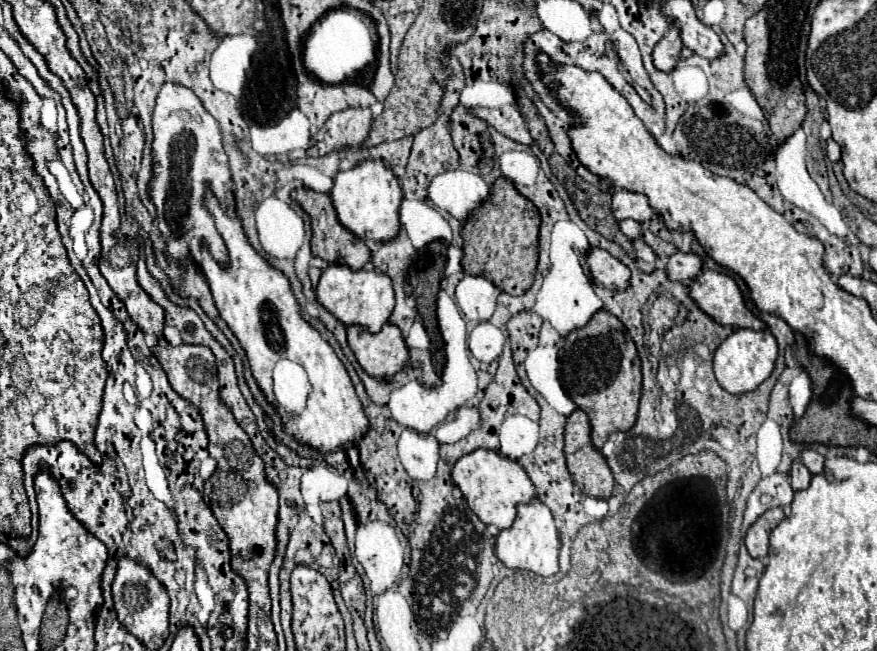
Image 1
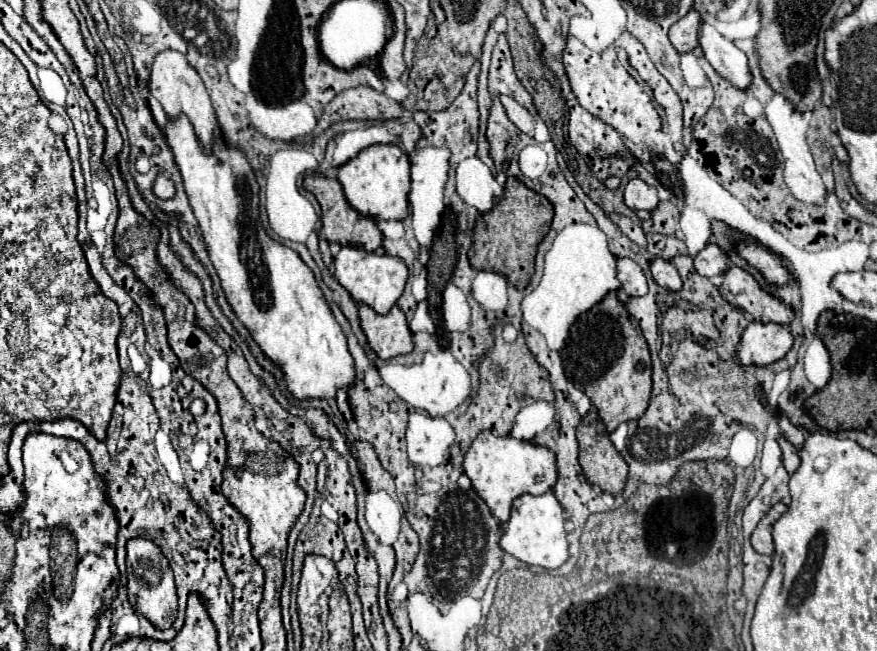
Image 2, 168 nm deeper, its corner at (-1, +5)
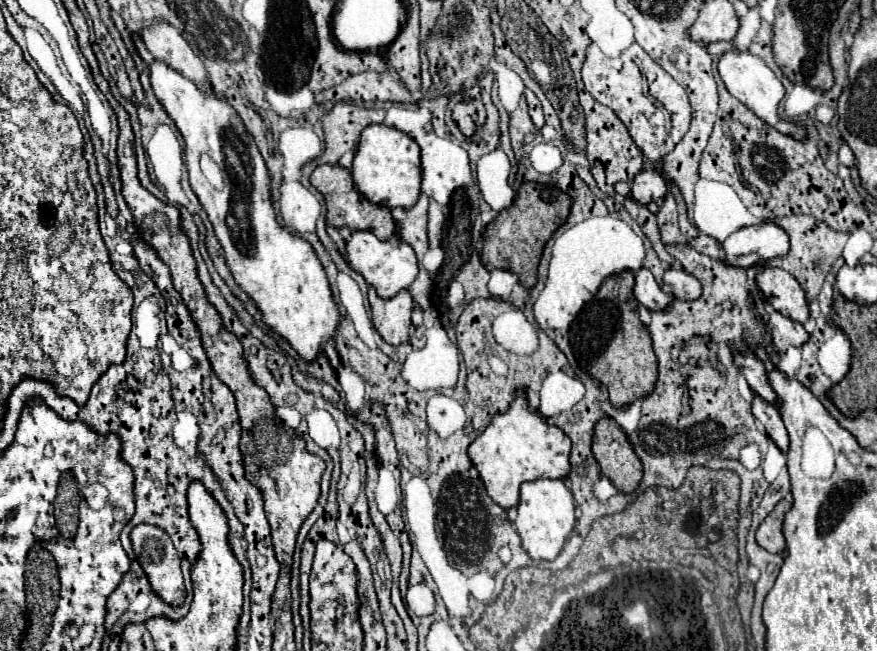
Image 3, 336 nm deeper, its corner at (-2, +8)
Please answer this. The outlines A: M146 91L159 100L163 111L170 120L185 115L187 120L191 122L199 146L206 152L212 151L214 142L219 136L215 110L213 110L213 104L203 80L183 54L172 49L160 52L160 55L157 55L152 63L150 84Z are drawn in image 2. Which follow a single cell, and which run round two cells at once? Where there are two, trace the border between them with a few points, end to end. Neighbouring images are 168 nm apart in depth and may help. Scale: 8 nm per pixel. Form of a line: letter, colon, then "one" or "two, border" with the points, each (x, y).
A: one

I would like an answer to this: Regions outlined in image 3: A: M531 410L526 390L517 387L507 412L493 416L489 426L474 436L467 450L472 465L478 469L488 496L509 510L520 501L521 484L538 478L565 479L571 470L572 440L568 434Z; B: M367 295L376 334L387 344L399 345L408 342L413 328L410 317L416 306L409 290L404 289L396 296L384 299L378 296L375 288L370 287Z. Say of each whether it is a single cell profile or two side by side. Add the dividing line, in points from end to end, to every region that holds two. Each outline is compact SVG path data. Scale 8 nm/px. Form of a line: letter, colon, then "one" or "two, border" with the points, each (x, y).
A: one
B: one

